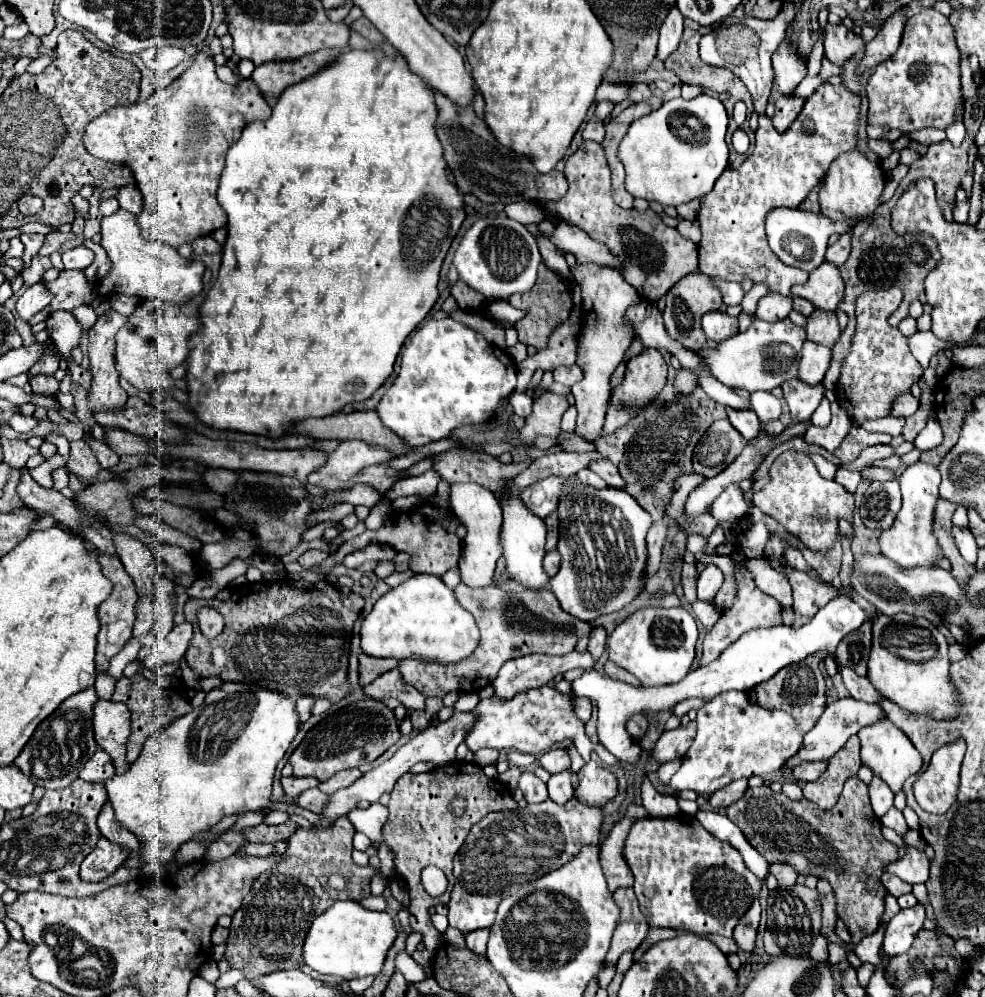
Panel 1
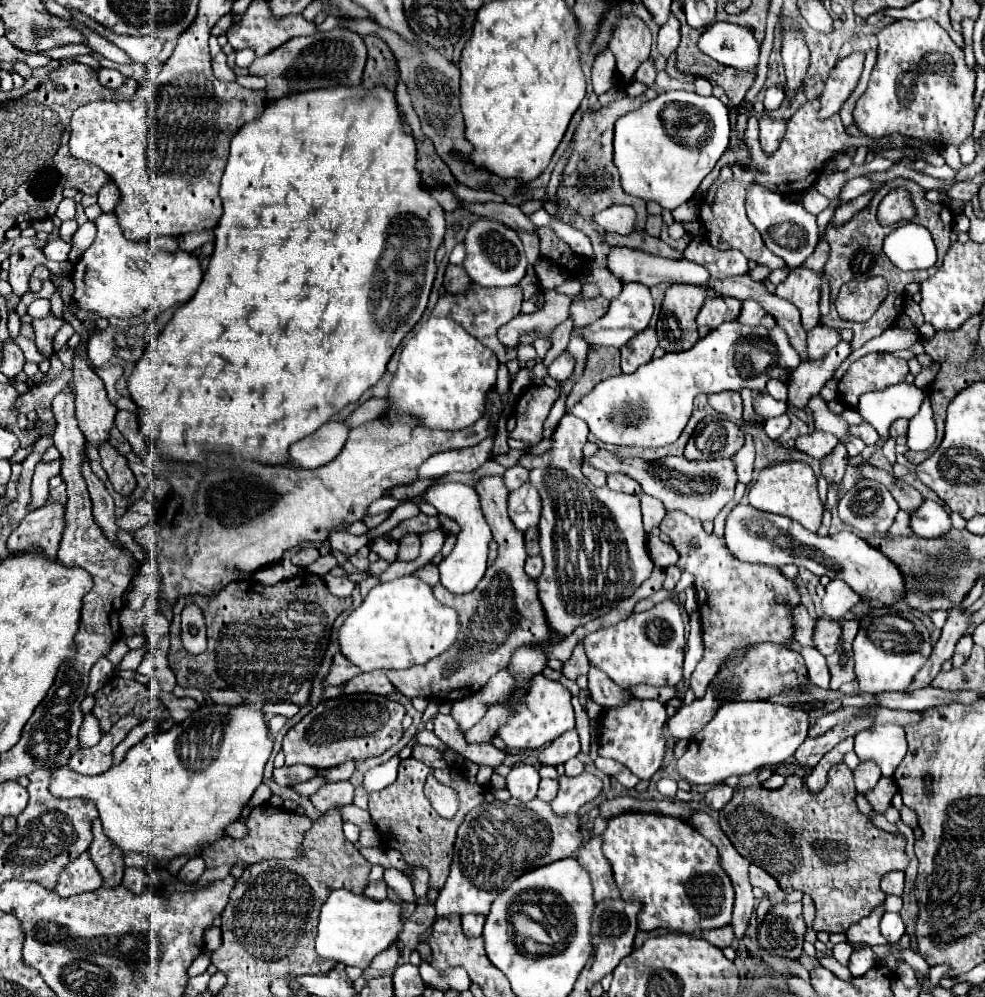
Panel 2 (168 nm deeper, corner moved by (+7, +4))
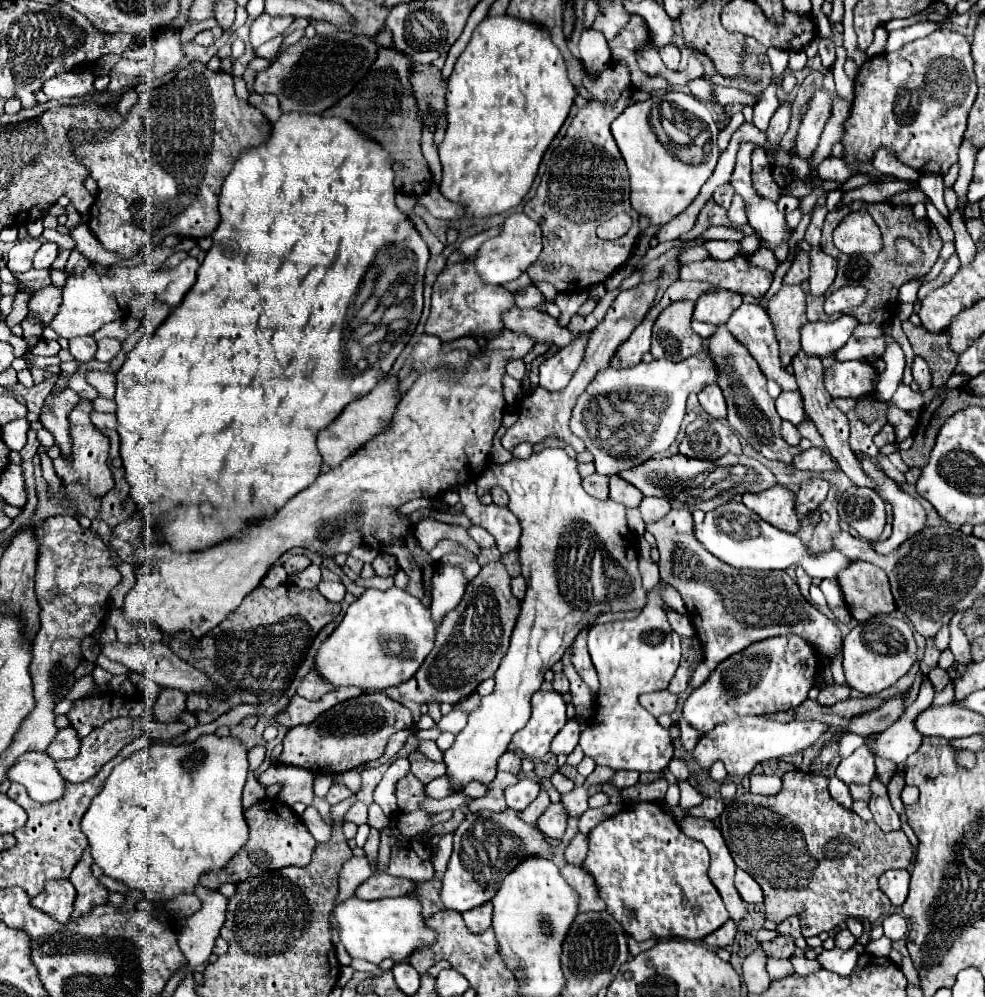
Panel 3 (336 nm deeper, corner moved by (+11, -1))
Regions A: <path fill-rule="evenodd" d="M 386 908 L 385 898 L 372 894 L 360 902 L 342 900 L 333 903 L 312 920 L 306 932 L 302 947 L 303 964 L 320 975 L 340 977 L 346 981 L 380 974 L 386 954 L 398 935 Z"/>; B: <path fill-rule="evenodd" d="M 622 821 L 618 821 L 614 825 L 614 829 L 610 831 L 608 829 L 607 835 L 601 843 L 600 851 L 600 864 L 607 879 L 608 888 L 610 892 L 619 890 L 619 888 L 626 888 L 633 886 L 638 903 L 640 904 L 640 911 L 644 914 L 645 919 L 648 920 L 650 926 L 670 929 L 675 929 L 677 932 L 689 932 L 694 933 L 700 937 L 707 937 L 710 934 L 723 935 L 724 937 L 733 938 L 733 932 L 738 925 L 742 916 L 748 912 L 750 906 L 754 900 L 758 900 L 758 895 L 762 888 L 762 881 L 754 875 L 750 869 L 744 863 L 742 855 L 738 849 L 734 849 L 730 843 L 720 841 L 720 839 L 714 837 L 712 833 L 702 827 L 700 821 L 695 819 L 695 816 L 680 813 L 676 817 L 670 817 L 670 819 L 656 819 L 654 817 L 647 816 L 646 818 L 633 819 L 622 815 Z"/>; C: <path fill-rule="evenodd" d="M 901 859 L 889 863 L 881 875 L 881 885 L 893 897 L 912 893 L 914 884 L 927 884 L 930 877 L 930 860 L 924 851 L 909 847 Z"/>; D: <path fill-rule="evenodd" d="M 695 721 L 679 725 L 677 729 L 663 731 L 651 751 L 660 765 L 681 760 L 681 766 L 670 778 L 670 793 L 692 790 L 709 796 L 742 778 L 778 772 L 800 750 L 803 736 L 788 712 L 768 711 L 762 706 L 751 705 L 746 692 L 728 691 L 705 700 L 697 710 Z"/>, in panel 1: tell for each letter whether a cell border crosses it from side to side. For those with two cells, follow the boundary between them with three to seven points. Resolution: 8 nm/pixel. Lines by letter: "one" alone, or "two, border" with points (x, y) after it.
A: two, border (359, 903), (368, 909), (384, 912)
B: two, border (637, 819), (628, 831), (622, 851), (632, 874), (633, 885)
C: two, border (885, 872), (898, 876), (912, 886)
D: two, border (695, 721), (695, 734), (680, 757), (681, 759)

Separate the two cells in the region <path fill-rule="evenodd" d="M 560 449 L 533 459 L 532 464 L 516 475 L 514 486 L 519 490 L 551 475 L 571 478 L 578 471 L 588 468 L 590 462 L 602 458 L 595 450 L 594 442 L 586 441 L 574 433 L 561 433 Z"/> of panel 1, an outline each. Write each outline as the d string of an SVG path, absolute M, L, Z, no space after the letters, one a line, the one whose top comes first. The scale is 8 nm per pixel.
M562 432L560 439L560 449L565 451L582 453L595 451L594 442L586 441L584 438L574 433L567 434Z
M558 449L555 453L547 453L543 457L533 459L532 464L516 475L513 480L514 486L519 490L532 485L534 482L546 479L551 475L565 476L571 478L578 471L588 468L590 462L595 462L602 458L598 452L568 452L563 449Z

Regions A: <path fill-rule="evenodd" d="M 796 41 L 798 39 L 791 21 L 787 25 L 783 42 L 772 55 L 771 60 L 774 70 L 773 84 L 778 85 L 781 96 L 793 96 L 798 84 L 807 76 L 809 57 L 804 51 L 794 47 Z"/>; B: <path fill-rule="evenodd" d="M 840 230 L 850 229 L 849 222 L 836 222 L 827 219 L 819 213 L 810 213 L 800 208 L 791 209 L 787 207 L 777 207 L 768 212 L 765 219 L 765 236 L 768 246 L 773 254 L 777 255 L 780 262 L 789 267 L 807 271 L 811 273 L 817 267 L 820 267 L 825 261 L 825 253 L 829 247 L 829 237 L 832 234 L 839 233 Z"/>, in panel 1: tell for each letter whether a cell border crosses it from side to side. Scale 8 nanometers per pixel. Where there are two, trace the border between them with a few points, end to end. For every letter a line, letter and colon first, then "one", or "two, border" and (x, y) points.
A: one
B: one

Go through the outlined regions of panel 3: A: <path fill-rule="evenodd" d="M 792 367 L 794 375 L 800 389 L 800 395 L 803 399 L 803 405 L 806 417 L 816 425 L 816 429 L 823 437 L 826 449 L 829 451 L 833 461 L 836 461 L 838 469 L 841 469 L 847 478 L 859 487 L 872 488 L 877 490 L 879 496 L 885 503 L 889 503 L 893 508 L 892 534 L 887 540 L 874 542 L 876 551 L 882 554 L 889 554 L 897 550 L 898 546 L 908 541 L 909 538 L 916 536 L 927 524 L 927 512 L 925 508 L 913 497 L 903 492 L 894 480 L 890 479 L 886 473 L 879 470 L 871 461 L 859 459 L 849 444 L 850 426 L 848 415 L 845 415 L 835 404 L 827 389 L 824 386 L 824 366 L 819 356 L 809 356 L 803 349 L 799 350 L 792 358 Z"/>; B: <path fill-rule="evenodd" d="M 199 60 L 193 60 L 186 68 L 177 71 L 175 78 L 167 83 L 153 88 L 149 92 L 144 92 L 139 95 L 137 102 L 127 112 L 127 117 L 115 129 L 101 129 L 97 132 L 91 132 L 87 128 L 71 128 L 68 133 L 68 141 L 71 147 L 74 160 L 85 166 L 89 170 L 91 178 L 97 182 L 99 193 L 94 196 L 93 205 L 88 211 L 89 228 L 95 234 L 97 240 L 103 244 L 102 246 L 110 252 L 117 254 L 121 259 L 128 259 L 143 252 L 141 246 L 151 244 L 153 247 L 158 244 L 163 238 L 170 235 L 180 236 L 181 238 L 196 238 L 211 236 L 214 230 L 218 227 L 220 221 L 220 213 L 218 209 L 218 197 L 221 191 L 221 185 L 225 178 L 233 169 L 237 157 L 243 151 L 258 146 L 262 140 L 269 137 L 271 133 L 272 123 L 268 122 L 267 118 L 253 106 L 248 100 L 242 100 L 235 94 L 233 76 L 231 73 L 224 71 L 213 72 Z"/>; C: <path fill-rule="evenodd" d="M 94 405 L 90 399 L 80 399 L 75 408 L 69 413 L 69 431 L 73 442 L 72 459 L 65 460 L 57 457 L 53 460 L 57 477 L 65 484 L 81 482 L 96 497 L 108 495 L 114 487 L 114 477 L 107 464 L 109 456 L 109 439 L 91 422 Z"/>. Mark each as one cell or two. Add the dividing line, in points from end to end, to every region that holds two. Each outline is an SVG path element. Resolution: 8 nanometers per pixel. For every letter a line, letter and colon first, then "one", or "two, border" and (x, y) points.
A: two, border (859, 459), (860, 465), (875, 481), (877, 489)
B: one
C: one

